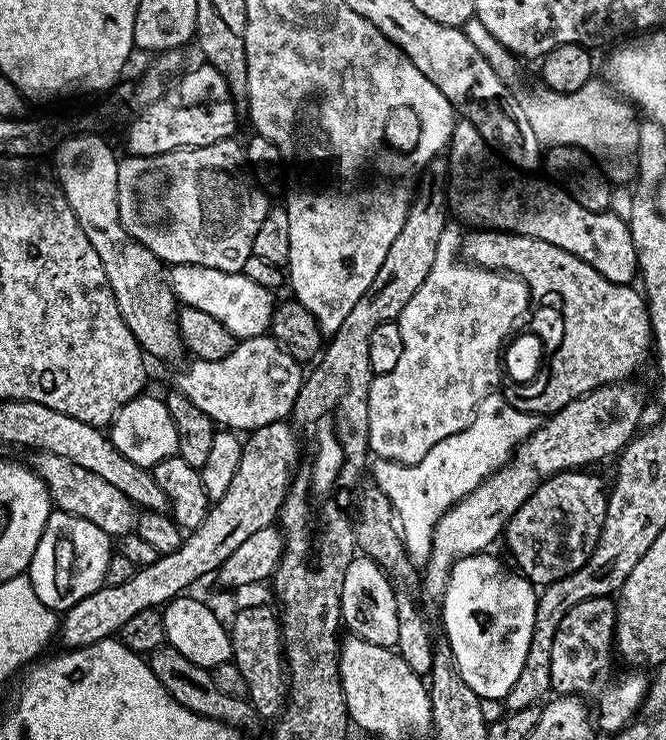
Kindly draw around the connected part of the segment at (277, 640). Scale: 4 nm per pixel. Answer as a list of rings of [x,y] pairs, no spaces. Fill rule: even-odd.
[[[262,605],[244,608],[230,620],[232,637],[231,662],[236,664],[246,682],[247,699],[252,701],[256,712],[268,722],[275,721],[284,709],[284,701],[288,698],[288,677],[284,645],[282,643],[282,625],[277,613]]]

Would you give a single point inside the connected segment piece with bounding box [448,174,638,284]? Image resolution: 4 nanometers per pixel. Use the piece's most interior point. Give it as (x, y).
(533, 208)

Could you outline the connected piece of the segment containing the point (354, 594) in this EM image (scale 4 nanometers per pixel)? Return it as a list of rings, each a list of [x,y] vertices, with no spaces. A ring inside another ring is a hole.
[[[358,554],[346,570],[346,582],[342,582],[340,618],[343,627],[353,636],[361,636],[366,642],[392,648],[398,642],[397,591],[391,579],[369,556]]]

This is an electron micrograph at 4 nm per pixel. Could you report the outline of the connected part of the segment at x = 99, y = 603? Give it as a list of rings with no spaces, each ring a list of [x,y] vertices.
[[[283,420],[270,422],[270,426],[255,428],[247,433],[242,443],[242,458],[238,462],[238,470],[230,481],[230,490],[226,490],[226,494],[222,494],[222,498],[218,498],[209,507],[206,518],[202,518],[202,526],[191,529],[181,539],[178,550],[163,553],[157,560],[150,562],[150,566],[138,568],[126,582],[121,582],[119,586],[104,584],[98,590],[94,590],[94,594],[86,594],[82,602],[67,609],[58,624],[58,640],[64,643],[63,647],[68,650],[84,648],[87,644],[115,637],[132,615],[142,610],[159,609],[167,605],[169,600],[175,600],[177,596],[187,593],[191,589],[188,587],[195,580],[200,580],[211,572],[213,575],[222,566],[222,562],[226,562],[226,558],[230,558],[230,554],[234,554],[234,550],[238,550],[242,542],[246,542],[246,538],[251,538],[257,530],[266,530],[277,523],[280,507],[284,505],[288,488],[292,485],[293,475],[301,459],[302,441],[291,423]]]

